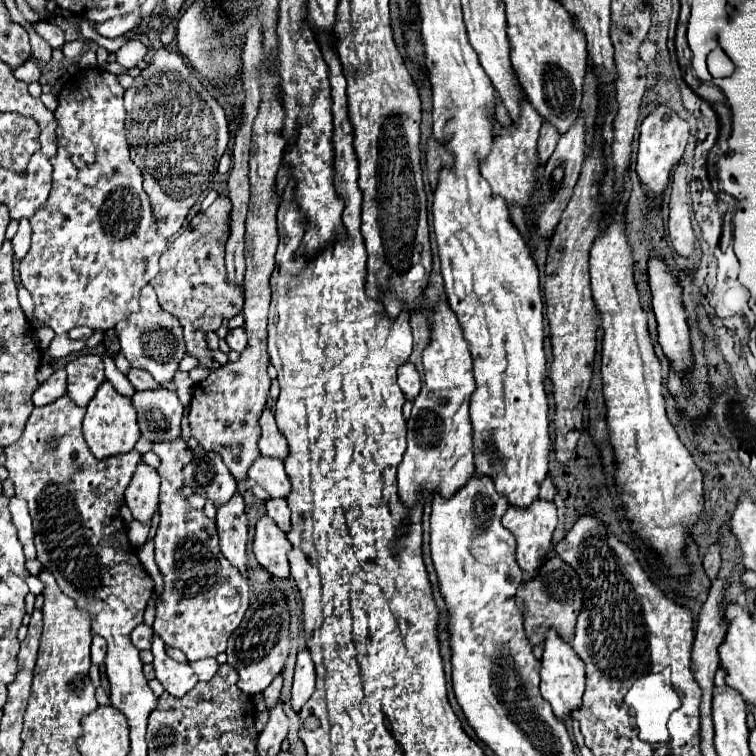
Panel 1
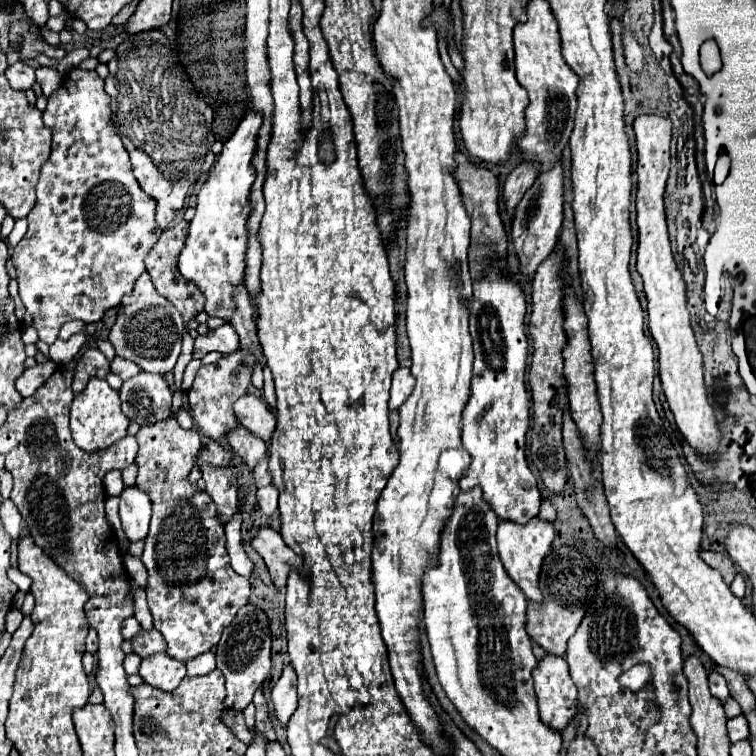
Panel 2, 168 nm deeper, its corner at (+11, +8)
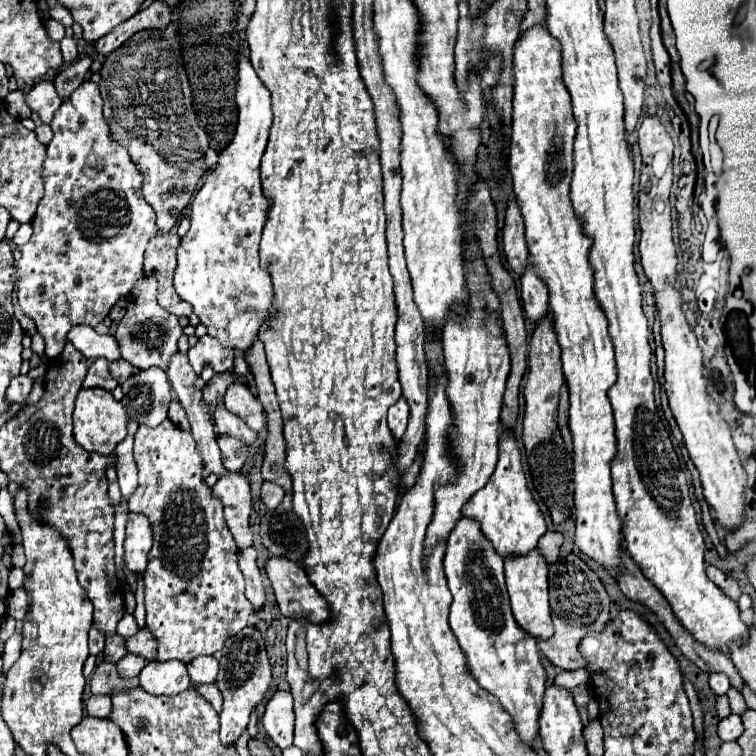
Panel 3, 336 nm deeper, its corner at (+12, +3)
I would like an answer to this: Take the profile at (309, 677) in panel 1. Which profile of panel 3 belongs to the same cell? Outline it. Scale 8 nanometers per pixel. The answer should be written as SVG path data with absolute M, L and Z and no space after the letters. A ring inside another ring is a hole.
M278 690L272 700L266 704L266 712L262 716L262 726L268 738L280 748L292 746L294 738L294 710L292 710L292 696L290 692Z

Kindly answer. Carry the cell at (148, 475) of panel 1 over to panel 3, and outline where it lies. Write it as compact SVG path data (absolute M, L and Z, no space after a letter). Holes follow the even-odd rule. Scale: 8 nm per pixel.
M128 514L124 562L134 576L142 576L146 572L150 548L152 548L152 530L150 530L148 518L140 514Z

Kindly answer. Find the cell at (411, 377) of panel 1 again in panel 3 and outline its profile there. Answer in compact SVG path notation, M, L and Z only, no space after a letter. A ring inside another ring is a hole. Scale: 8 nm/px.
M400 398L400 400L388 410L388 426L390 426L392 438L394 438L396 442L400 442L400 438L404 436L404 430L406 430L406 424L408 424L408 414L410 414L410 408L408 408L406 398Z

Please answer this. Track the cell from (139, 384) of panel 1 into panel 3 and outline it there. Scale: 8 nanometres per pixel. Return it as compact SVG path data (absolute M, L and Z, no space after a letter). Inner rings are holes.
M118 358L118 360L110 362L110 372L112 372L112 376L122 384L128 376L132 376L132 374L134 374L134 368L132 368L126 360Z

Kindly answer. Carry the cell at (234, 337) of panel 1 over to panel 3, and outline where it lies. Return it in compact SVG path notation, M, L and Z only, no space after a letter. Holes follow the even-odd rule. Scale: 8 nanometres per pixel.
M206 334L198 340L196 346L190 348L188 356L190 356L192 368L198 374L202 374L202 370L206 366L210 366L216 374L220 374L220 372L228 372L232 368L234 350L232 348L222 348L222 344L216 338Z

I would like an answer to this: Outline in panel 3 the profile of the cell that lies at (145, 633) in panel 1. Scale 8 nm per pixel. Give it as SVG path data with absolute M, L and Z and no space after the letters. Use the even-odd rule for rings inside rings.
M124 614L124 618L118 622L118 630L116 630L122 638L130 638L138 632L138 626L136 626L136 620L132 614Z

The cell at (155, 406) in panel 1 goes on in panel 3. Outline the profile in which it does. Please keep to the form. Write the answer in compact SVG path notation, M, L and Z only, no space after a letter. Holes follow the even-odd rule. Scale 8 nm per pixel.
M148 368L134 372L122 384L122 406L130 420L138 424L160 424L168 418L168 404L170 396L170 382L164 370Z

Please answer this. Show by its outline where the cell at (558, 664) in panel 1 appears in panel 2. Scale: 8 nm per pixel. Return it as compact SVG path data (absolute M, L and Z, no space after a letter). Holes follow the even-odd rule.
M547 653L537 667L533 669L533 685L535 685L535 693L539 699L539 717L543 723L553 725L553 729L561 731L577 713L577 687L571 681L569 675L569 667L567 661L559 655Z

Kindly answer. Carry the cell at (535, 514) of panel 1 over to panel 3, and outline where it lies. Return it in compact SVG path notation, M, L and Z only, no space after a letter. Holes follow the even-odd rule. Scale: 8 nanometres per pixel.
M540 552L532 556L520 556L520 560L504 560L506 568L506 586L510 594L510 604L518 626L538 640L548 640L554 634L550 606L548 606L548 564Z

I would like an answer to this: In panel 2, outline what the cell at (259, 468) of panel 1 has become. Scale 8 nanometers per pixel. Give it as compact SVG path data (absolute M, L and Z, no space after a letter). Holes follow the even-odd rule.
M237 427L235 431L231 431L231 435L227 435L227 443L231 445L233 453L239 455L249 469L253 469L261 459L265 459L267 443L257 439L255 435L249 435L245 427Z

